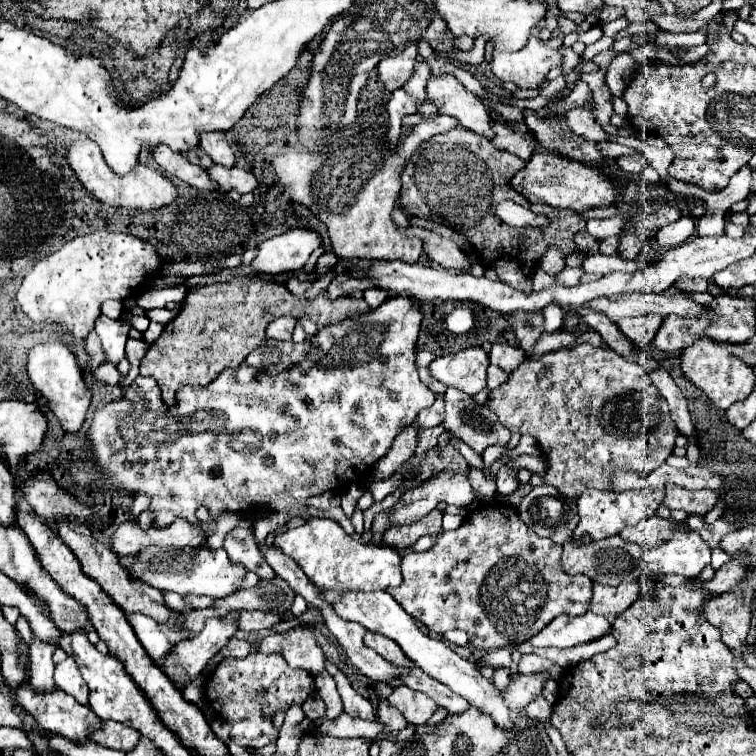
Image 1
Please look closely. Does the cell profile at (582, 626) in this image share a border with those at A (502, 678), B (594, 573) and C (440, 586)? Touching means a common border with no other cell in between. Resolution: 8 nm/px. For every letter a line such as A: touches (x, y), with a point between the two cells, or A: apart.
A: apart
B: apart
C: touches (554, 618)

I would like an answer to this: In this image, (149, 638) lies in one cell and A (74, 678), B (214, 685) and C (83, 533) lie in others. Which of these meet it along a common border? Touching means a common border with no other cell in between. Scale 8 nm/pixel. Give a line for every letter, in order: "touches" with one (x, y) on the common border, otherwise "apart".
A: apart
B: apart
C: touches (144, 614)

